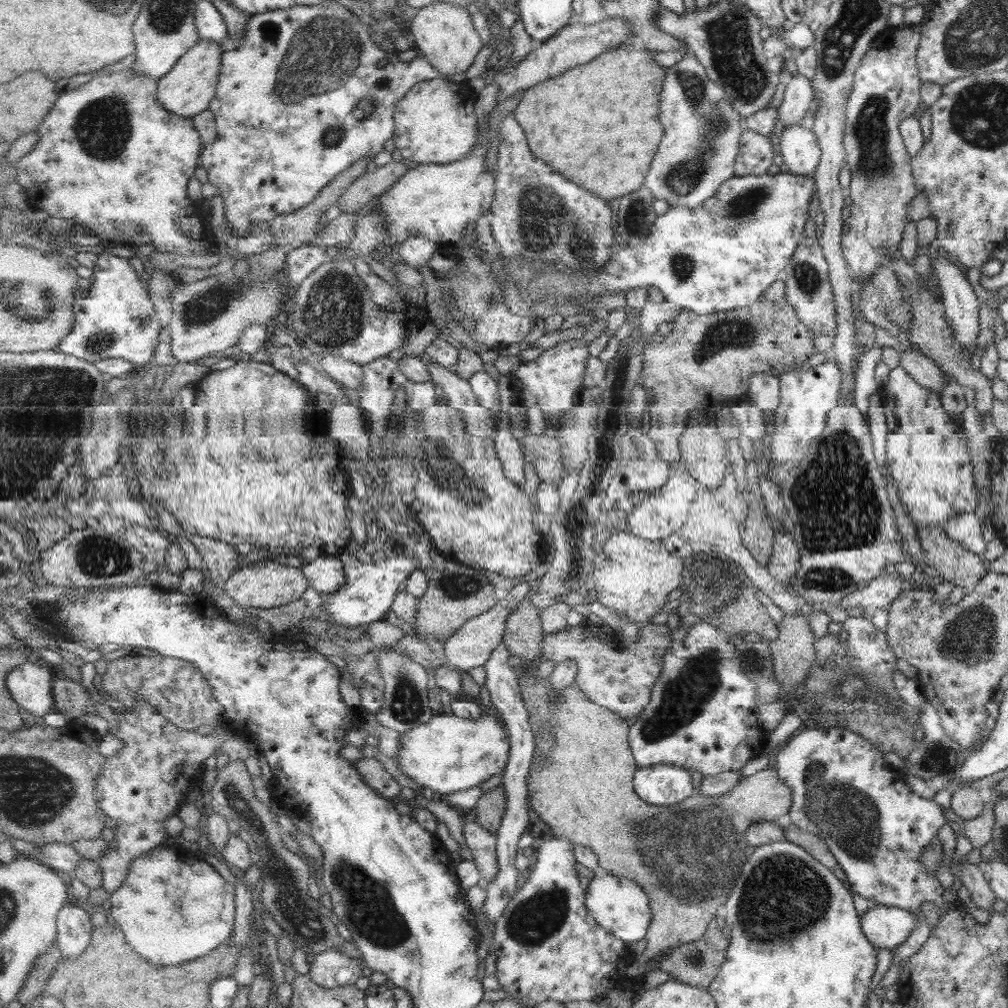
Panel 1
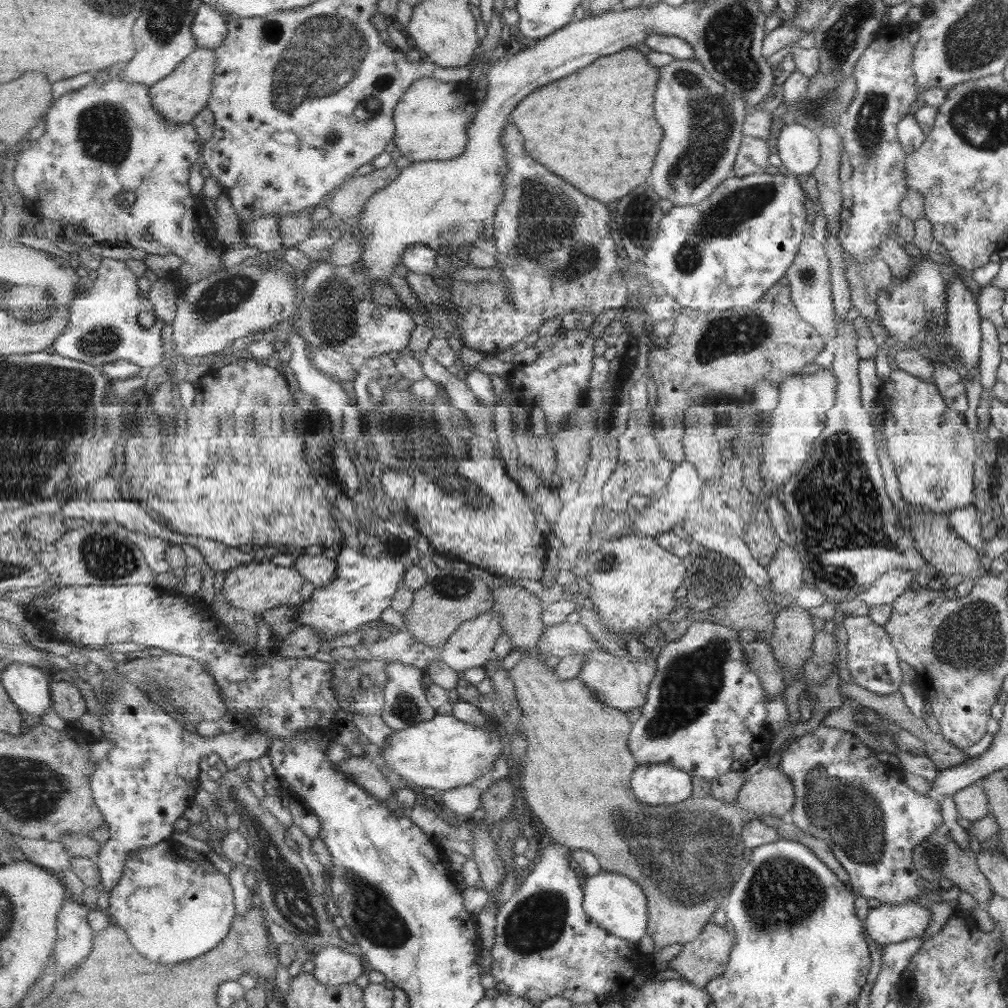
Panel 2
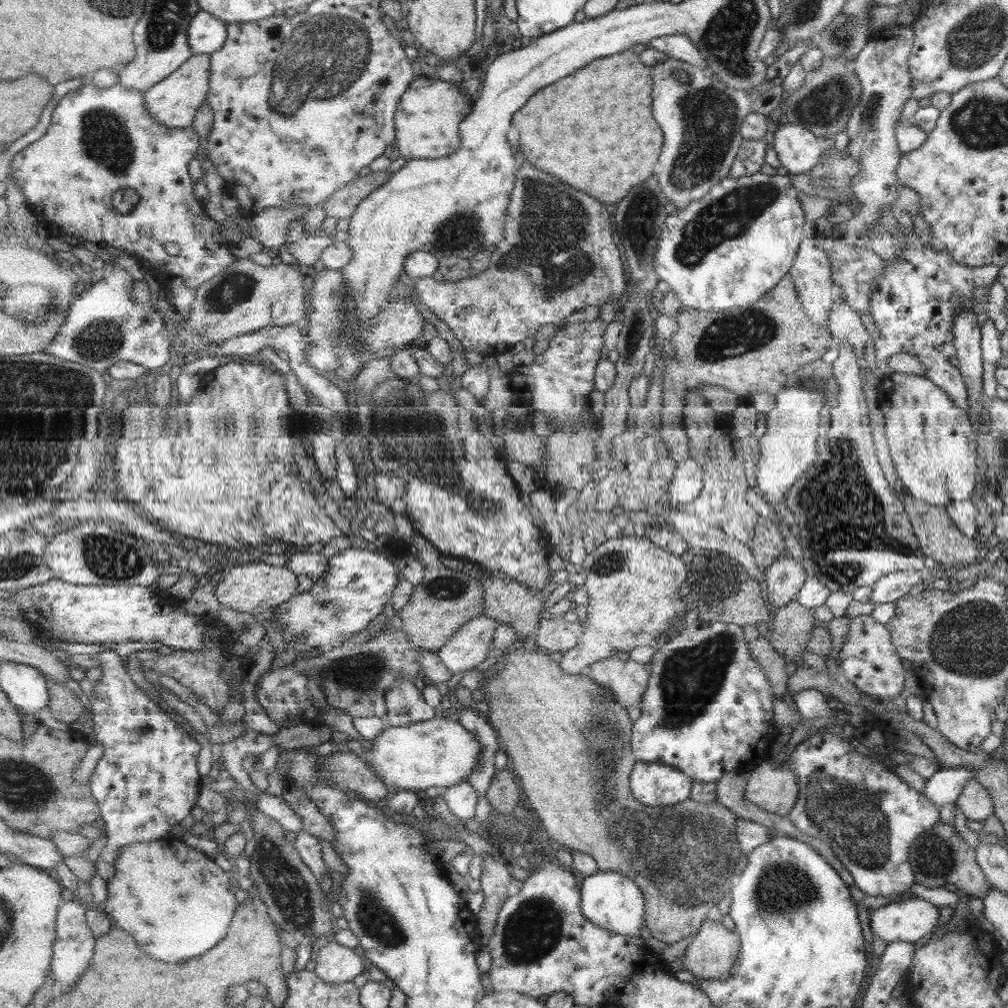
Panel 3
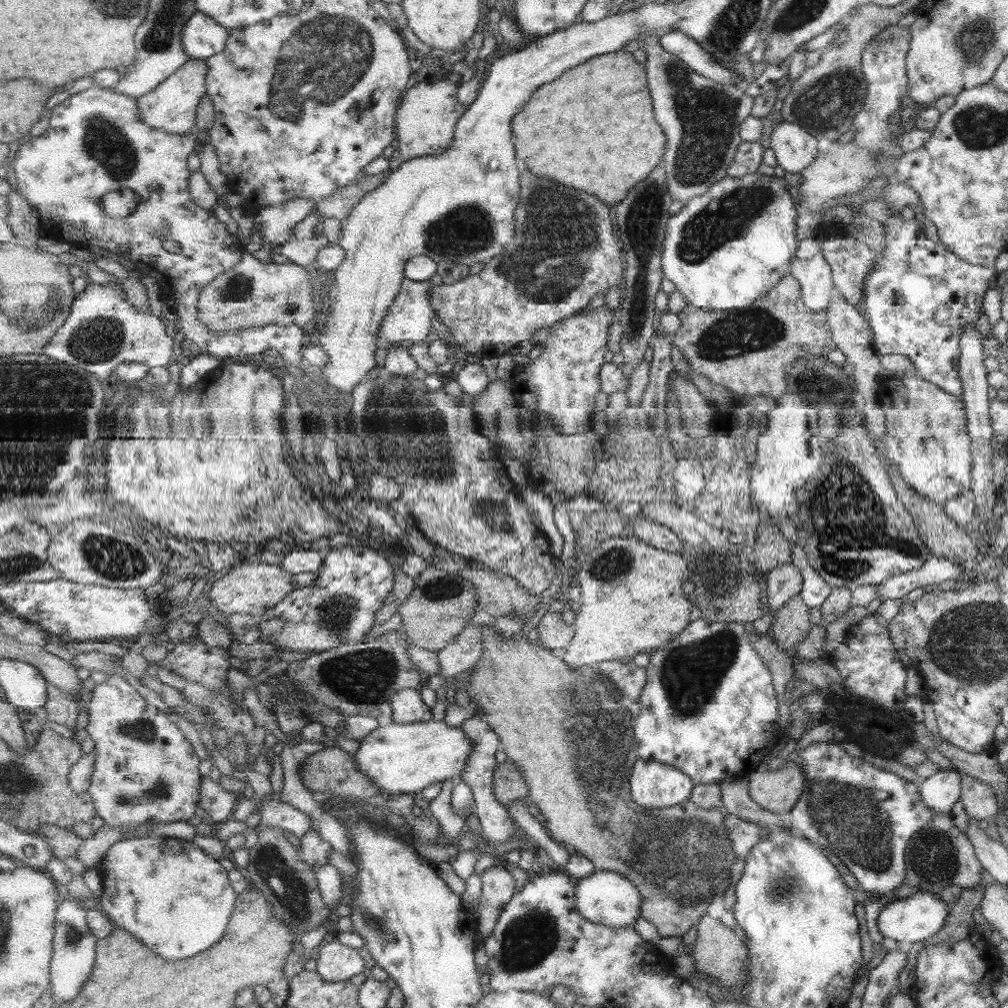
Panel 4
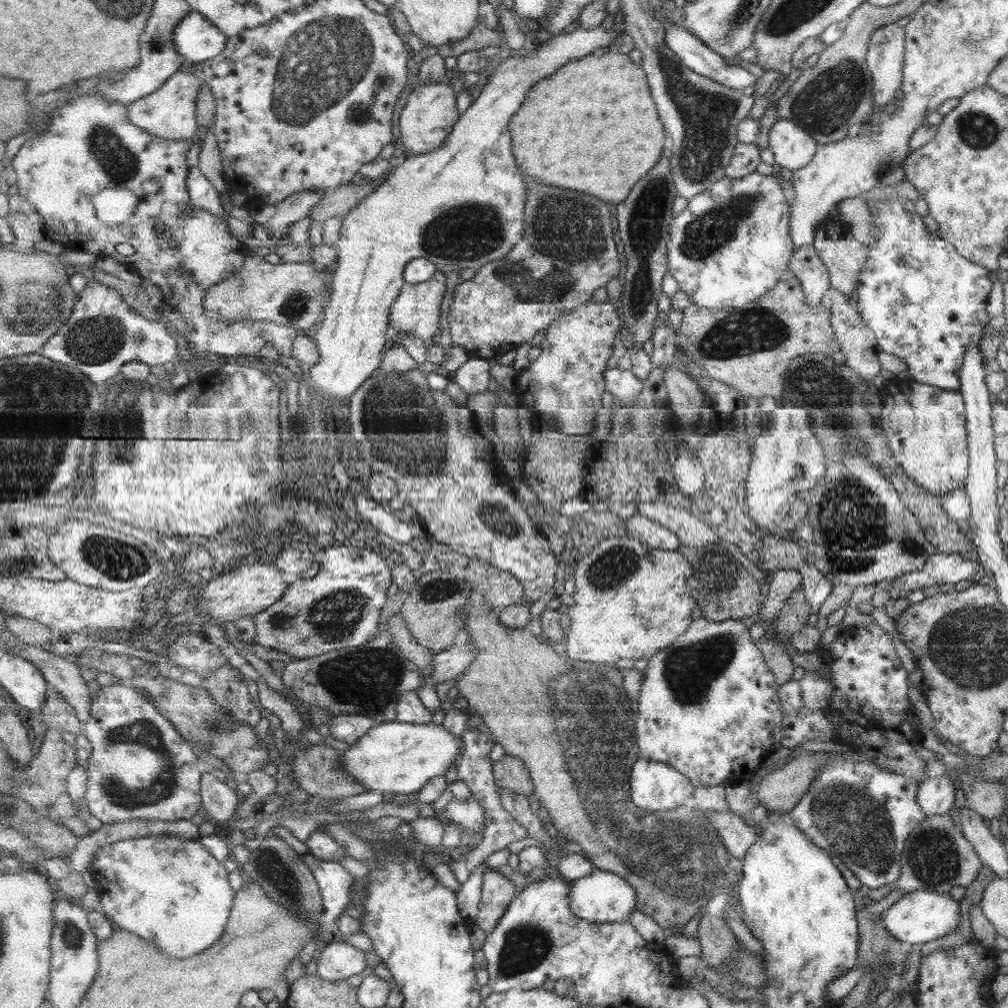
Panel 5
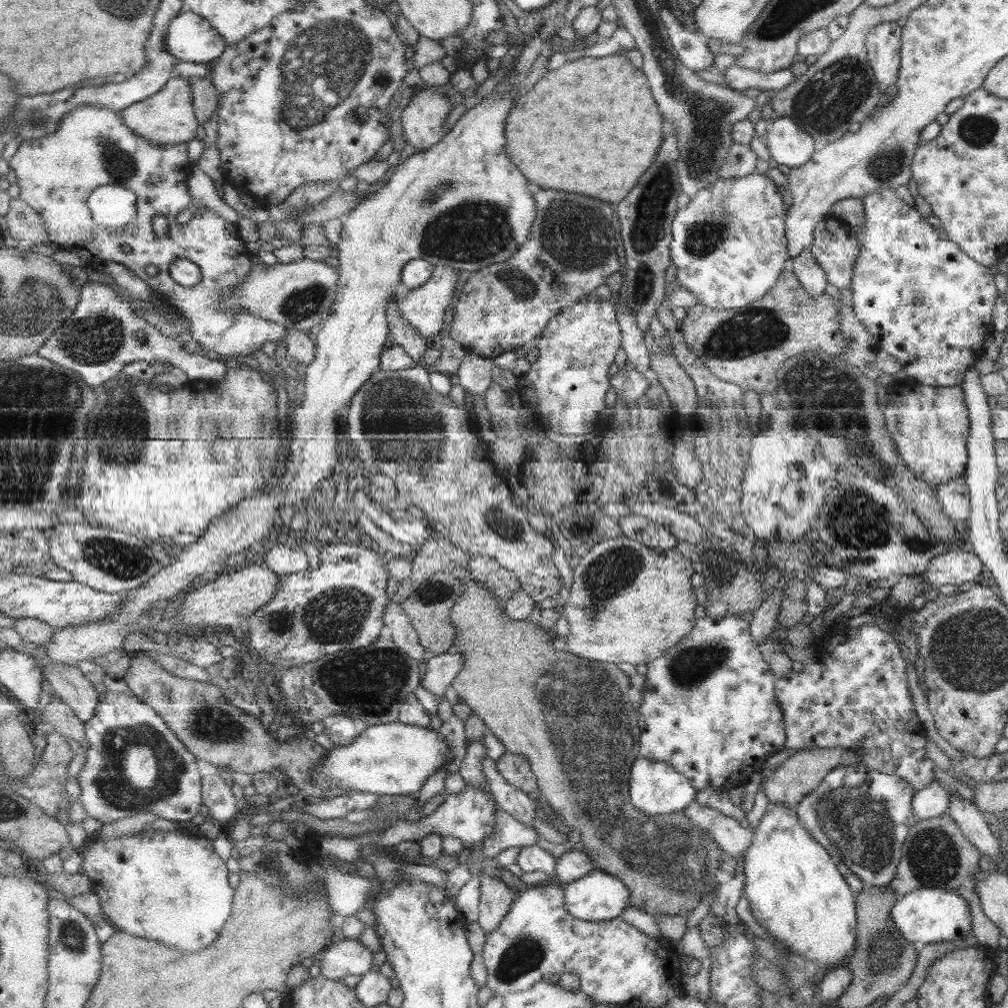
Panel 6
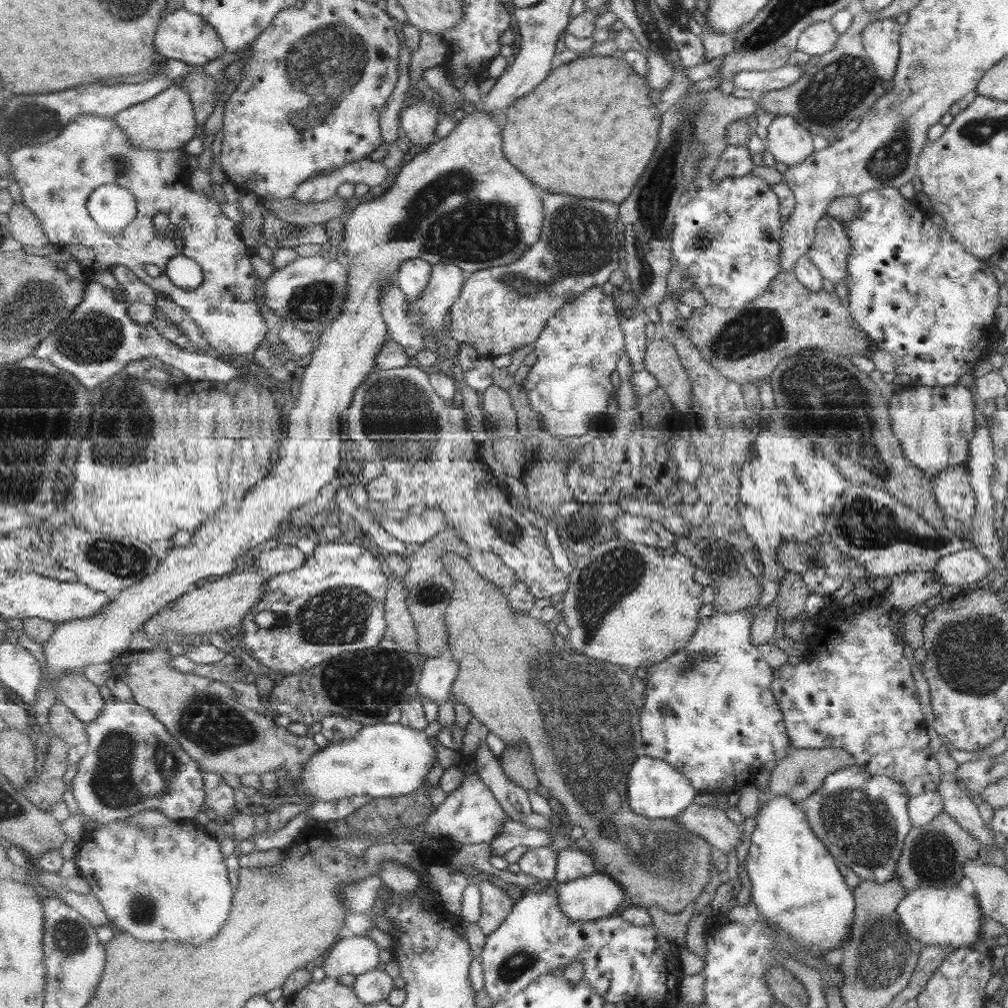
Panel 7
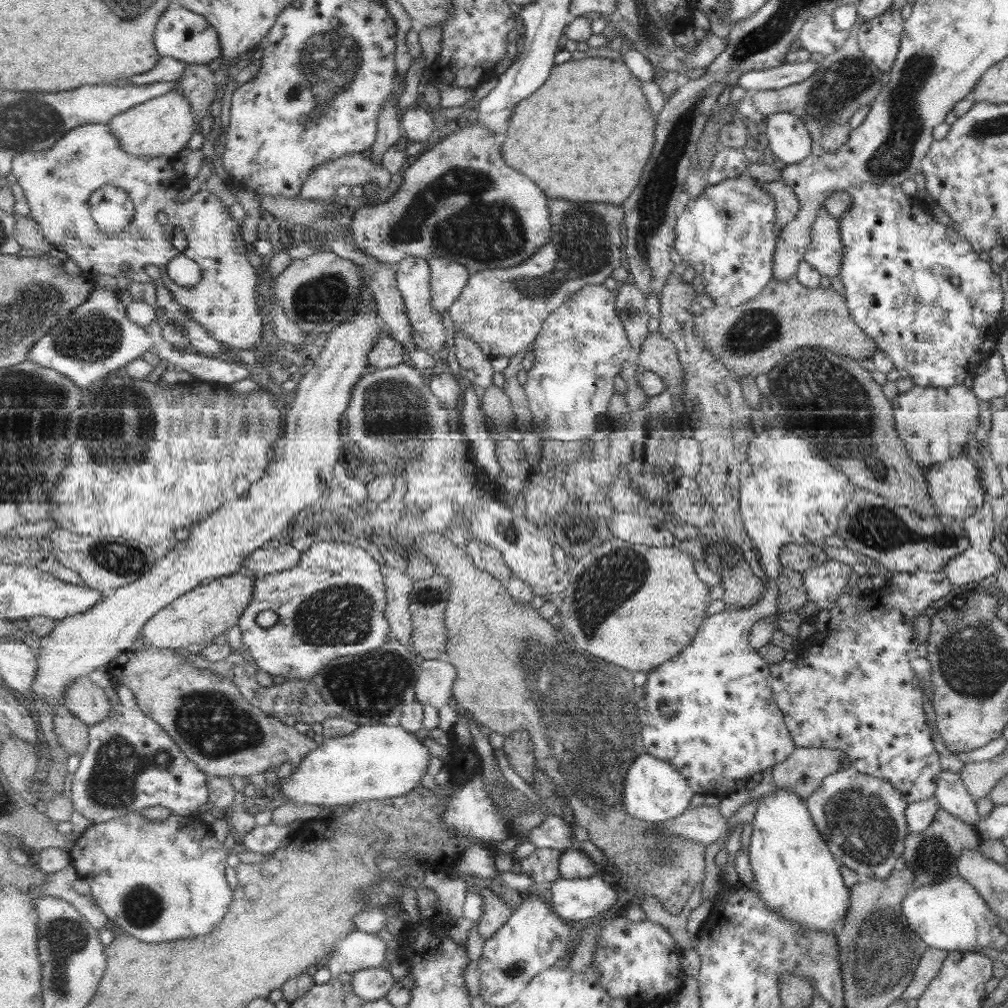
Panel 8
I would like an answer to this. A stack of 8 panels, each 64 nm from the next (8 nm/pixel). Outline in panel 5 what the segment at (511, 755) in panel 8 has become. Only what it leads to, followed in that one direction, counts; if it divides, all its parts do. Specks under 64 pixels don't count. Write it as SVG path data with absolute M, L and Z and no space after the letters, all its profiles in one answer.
M505 754L494 763L496 783L511 792L529 796L535 790L533 779L524 760Z

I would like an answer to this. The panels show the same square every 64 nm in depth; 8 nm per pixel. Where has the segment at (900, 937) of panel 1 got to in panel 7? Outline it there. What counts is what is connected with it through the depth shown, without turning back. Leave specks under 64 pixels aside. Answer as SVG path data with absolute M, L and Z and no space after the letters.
M958 884L941 888L915 888L905 892L897 903L895 914L907 934L926 945L940 947L971 948L972 943L980 941L980 920L985 917L975 895L965 892Z

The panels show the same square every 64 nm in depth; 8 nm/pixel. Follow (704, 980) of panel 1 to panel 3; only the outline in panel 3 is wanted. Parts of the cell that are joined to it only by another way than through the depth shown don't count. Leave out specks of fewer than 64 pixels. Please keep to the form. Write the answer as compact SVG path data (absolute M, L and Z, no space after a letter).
M707 919L702 928L683 951L681 965L697 976L694 982L704 978L724 979L730 976L740 950L738 934L721 925L720 920Z

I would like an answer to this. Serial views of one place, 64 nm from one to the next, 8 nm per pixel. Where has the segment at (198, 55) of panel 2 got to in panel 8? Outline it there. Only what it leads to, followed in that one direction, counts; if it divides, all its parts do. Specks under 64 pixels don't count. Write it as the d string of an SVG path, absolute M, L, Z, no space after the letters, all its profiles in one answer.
M178 88L115 116L108 125L121 146L136 157L175 156L188 146L198 131L190 100Z

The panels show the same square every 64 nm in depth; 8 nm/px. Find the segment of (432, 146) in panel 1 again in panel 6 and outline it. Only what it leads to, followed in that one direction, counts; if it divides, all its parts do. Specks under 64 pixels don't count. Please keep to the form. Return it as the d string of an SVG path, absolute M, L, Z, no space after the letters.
M415 89L409 95L408 102L403 106L402 128L408 144L417 150L426 151L432 146L438 145L446 137L449 130L445 128L445 122L454 109L449 94L432 93L427 89Z

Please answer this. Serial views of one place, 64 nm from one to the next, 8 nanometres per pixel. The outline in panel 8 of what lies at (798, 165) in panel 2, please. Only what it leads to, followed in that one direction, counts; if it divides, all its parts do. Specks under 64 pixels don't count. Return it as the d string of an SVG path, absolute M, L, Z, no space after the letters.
M788 113L771 114L764 130L767 148L786 165L803 161L810 153L812 138L803 122Z

